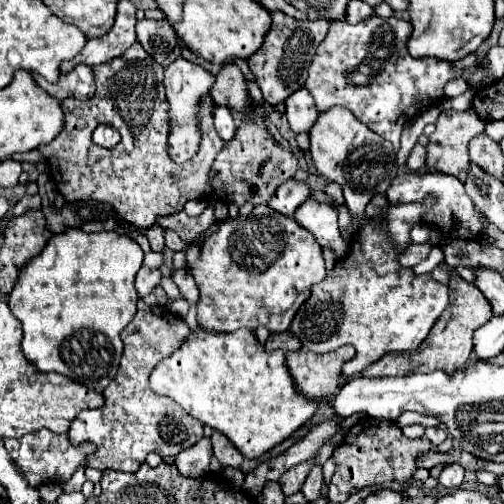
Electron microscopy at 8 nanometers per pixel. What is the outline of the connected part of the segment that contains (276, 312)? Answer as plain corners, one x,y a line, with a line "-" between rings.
267,205
255,207
249,215
237,215
233,221
215,221
197,241
186,244
183,251
199,287
197,321
209,333
231,333
241,327
255,331
259,325
271,333
283,333
289,329
299,307
309,299
311,287
327,277
323,249
313,233
303,229
295,219
271,211

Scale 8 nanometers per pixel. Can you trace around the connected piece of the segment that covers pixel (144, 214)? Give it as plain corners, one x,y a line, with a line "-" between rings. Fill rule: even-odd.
133,43
133,47
129,47
129,51
125,51
125,55
121,55
109,63
101,63
101,65
93,67
93,73
95,73
95,85
97,85
95,97
85,99
85,101
65,99
63,101
65,127
63,127
61,135
53,143
39,147
39,151
49,161
51,177
53,177
59,193
63,195
65,203
105,201
105,203
113,205
113,209
117,211
117,215
121,215
121,219
145,229
145,227
155,225
159,217
167,217
167,215
175,215
175,213
183,211
183,205
191,199
213,197
213,189
209,185
209,171
211,171
213,159
225,145
213,127
213,101
205,99
205,103
201,103
201,133
203,133
201,151
189,163
177,165
167,155
167,129
169,129
167,127
167,123
169,123
167,109
169,109
169,103
165,103
163,67
159,63
153,63
153,59
149,59
149,53
139,43
-
99,123
109,123
121,133
121,141
115,147
105,149
105,147
99,147
93,143
91,133
93,133
95,125
99,125

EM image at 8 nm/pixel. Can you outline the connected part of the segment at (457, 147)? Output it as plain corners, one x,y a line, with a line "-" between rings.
445,111
439,115
437,119
437,129
429,139
427,145
427,167
447,173
447,175
455,175
461,183
465,183
467,173
471,169
471,159
469,159
469,141
479,135
485,129
485,123
481,123
473,111

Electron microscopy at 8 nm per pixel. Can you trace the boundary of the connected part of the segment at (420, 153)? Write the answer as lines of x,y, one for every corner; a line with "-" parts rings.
415,145
415,149
411,151
411,155
409,155
409,159
407,159
407,167
409,167
411,171
419,171
423,165
425,165
425,147

